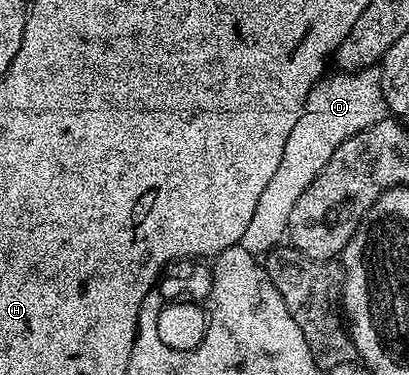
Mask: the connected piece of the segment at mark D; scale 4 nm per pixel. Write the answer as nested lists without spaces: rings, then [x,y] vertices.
[[[380,67],[361,68],[357,72],[337,70],[334,73],[334,76],[322,76],[307,94],[299,122],[295,122],[295,130],[291,130],[287,146],[283,146],[283,162],[279,162],[279,170],[275,170],[271,182],[267,182],[255,206],[255,214],[251,214],[251,223],[247,230],[243,230],[239,246],[252,256],[268,254],[286,239],[291,210],[295,210],[299,194],[303,194],[311,182],[315,182],[327,162],[331,162],[331,154],[335,154],[335,150],[339,150],[347,138],[386,119]]]

